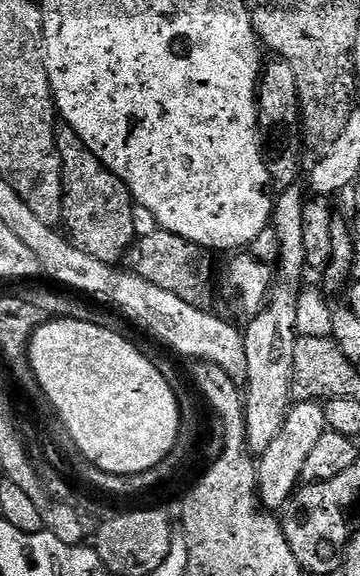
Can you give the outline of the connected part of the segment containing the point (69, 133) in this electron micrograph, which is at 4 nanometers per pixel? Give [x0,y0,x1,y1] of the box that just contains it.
[54,123,136,266]

